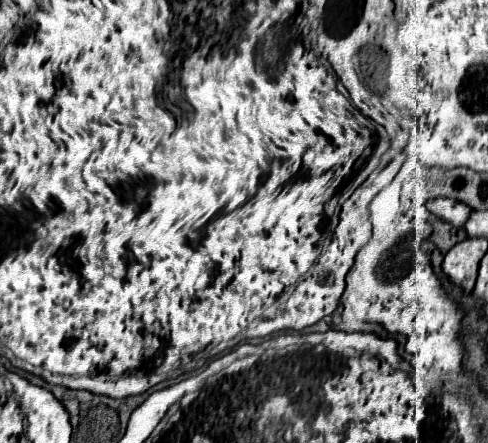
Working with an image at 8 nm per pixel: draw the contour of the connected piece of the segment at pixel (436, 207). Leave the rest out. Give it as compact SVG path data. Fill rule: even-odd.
M436 198L436 200L430 200L430 202L426 204L426 208L428 208L434 216L438 216L438 218L442 218L442 220L458 226L458 228L464 226L466 218L468 218L470 212L472 212L472 208L468 208L466 204L462 204L462 202L458 202L458 200L452 200L452 198Z

